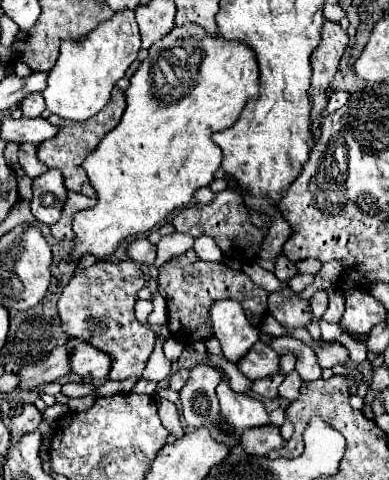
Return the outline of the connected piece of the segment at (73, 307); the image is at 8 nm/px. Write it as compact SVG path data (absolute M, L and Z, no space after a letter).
M132 260L124 262L96 262L80 270L64 288L58 300L58 316L64 334L72 340L80 340L106 352L112 360L110 380L126 380L142 376L148 358L154 348L154 332L142 326L134 316L134 304L138 290L144 286L144 274L140 264Z

